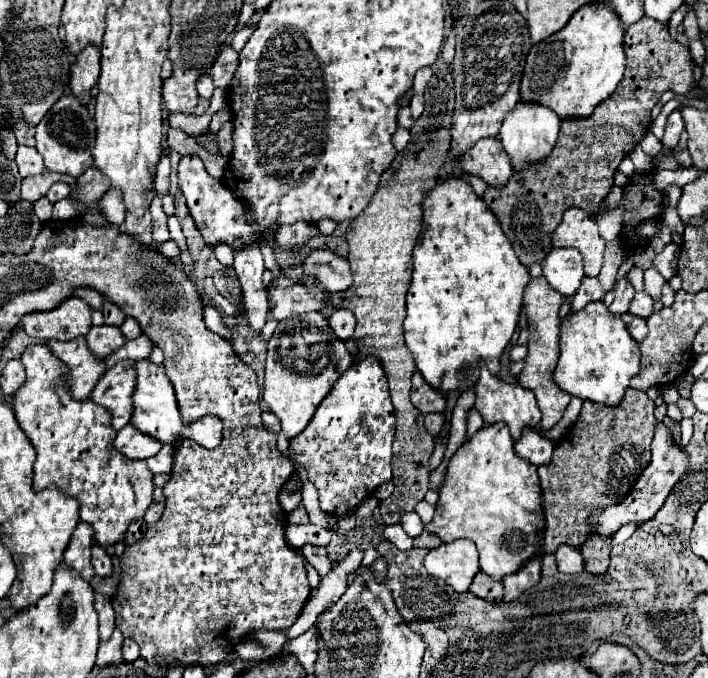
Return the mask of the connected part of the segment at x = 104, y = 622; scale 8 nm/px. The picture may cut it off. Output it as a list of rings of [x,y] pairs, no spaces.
[[[95,594],[95,610],[99,614],[99,636],[101,640],[109,640],[115,630],[115,612],[111,606],[111,598]]]

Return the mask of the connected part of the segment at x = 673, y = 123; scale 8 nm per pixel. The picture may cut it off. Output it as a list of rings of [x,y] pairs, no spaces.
[[[673,110],[667,118],[667,126],[665,126],[665,136],[663,136],[663,146],[665,148],[675,148],[679,142],[679,136],[683,132],[683,118],[677,110]]]

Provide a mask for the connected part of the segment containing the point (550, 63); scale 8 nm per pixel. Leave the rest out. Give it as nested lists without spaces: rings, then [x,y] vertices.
[[[591,2],[581,6],[561,32],[531,48],[521,80],[521,98],[537,100],[553,108],[561,118],[589,116],[601,100],[611,96],[623,78],[623,34],[623,22],[609,4]]]

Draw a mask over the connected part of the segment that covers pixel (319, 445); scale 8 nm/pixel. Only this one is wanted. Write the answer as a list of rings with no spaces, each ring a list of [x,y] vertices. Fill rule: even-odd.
[[[369,356],[341,374],[329,396],[319,404],[305,432],[291,438],[289,452],[285,456],[295,466],[293,480],[303,484],[297,470],[297,466],[303,466],[319,492],[321,510],[329,516],[341,518],[351,514],[363,498],[375,492],[379,484],[391,480],[393,438],[395,412],[387,380],[381,364]]]

